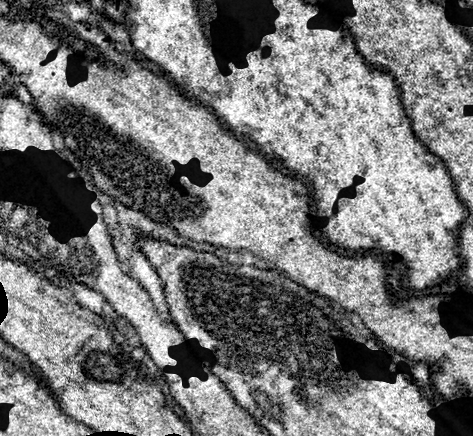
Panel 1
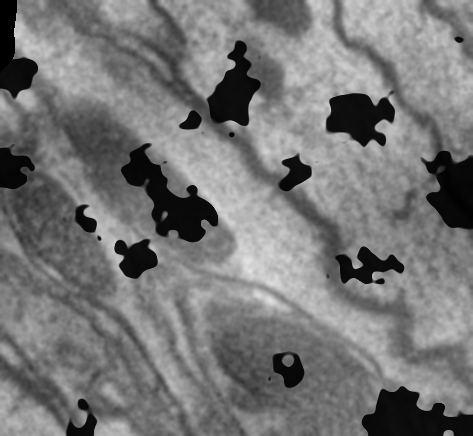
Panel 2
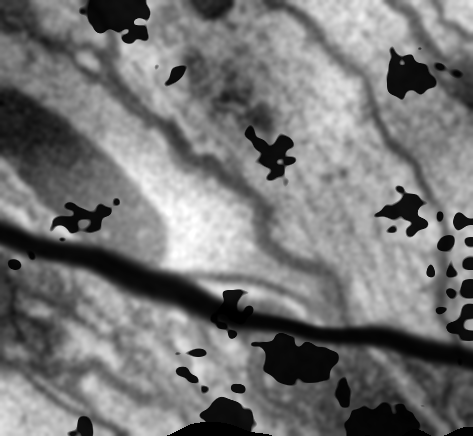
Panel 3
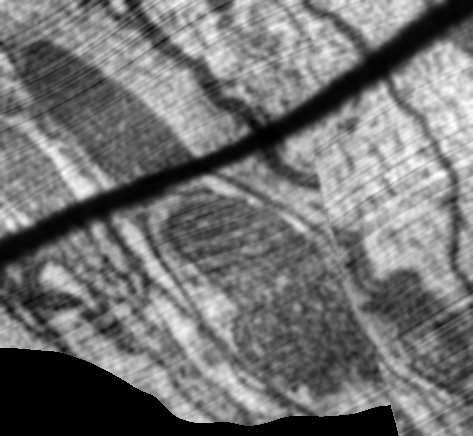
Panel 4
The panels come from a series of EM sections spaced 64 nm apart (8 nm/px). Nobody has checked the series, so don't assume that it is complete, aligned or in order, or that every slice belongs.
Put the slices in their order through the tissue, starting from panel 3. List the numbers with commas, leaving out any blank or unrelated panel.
3, 4, 2, 1

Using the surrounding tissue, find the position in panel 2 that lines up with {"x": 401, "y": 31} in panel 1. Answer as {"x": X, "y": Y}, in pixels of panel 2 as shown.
{"x": 443, "y": 86}

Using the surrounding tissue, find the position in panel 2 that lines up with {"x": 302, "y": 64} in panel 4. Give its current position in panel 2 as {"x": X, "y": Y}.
{"x": 339, "y": 139}

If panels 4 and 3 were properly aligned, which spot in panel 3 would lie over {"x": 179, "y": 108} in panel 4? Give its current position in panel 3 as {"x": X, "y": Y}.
{"x": 151, "y": 168}

